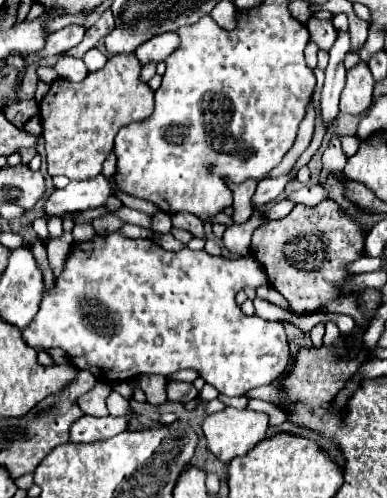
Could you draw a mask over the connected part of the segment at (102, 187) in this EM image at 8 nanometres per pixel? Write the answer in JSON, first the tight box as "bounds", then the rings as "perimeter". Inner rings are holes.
{"bounds":[42,175,112,215],"perimeter":[[[98,175],[96,179],[70,183],[64,189],[56,189],[46,203],[42,205],[46,215],[64,215],[64,213],[78,213],[86,209],[94,209],[104,205],[104,201],[112,195],[112,185]]]}

